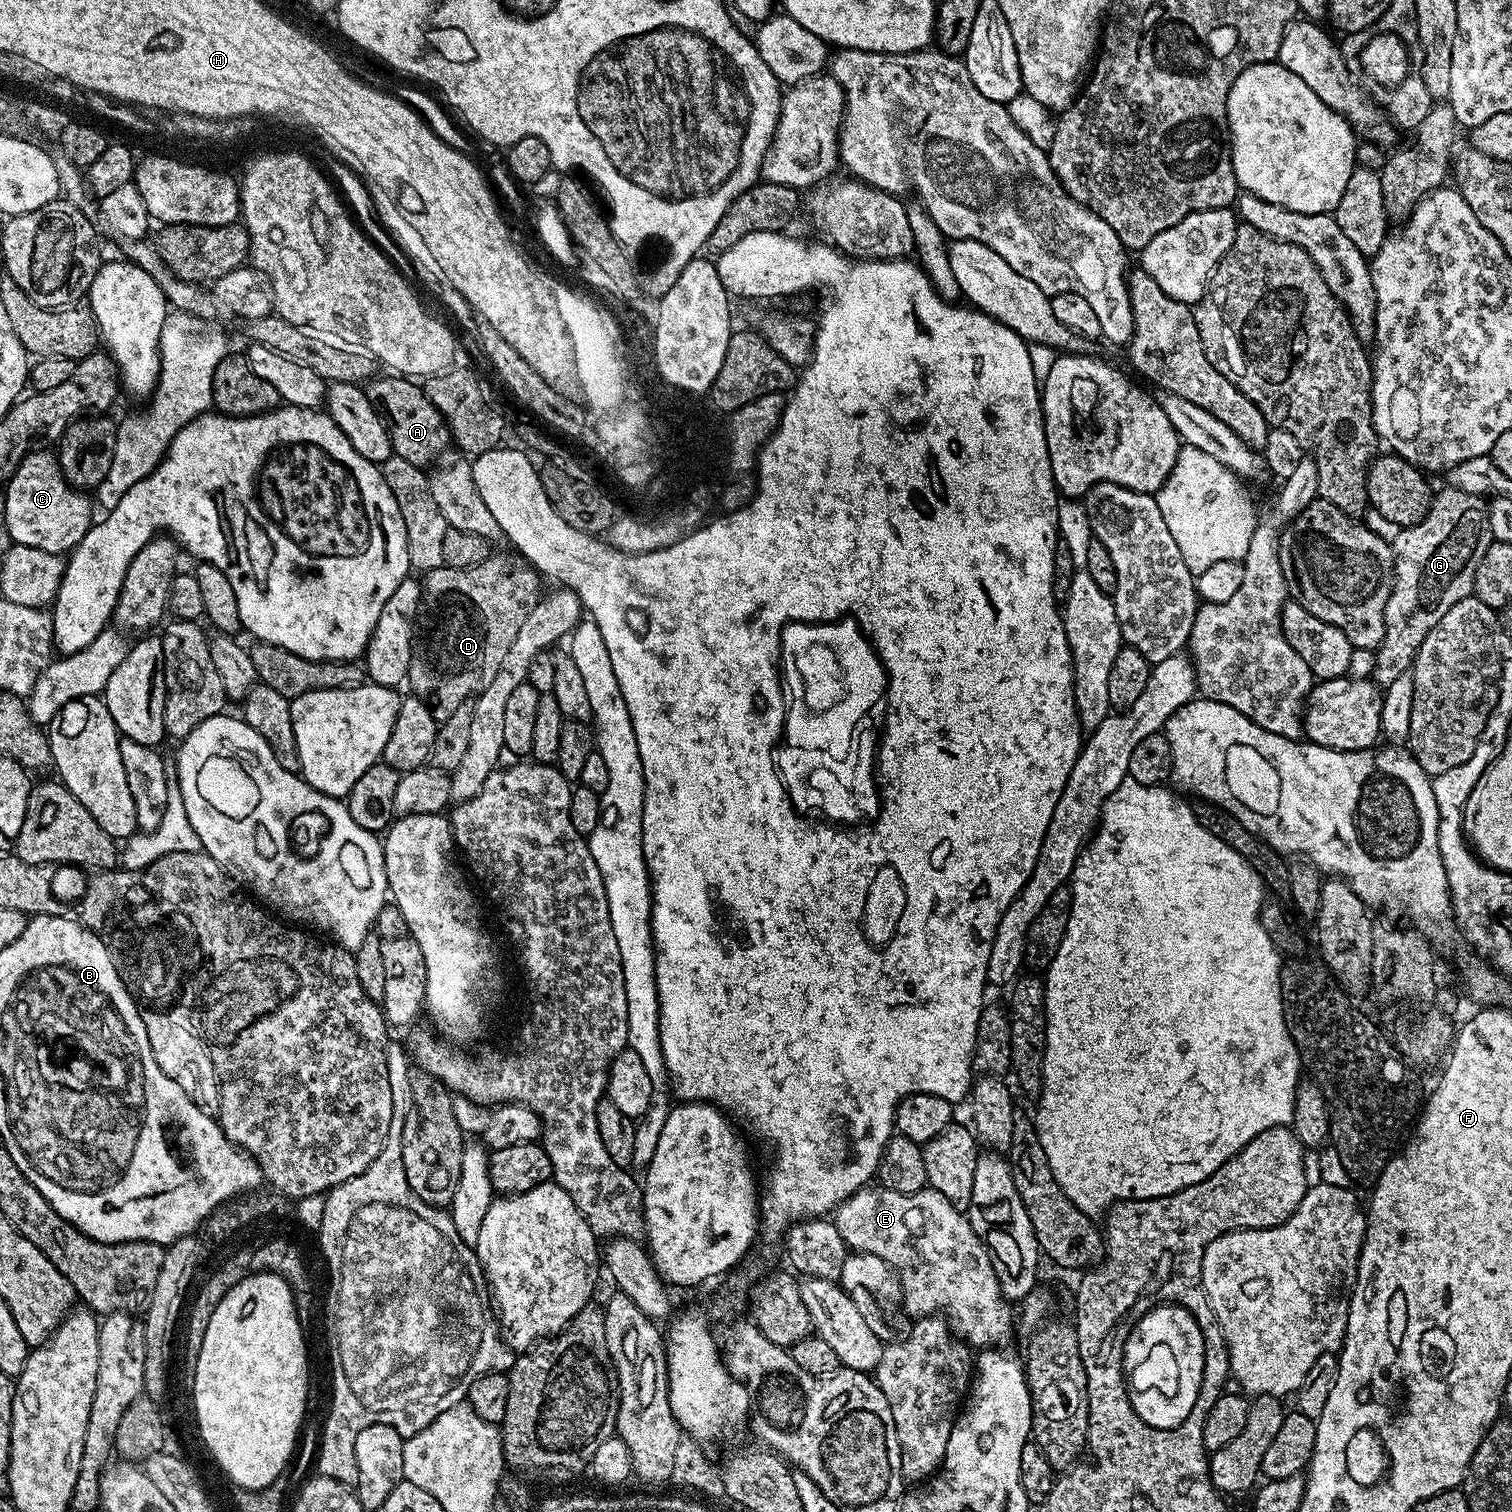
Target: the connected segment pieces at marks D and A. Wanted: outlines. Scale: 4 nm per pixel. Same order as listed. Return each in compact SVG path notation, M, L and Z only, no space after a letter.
M492 554L473 568L445 566L436 568L423 577L422 584L426 595L422 604L426 609L426 616L428 612L428 625L424 628L424 637L421 640L419 637L418 647L410 658L406 684L407 687L412 687L409 689L415 695L426 702L438 722L450 718L450 714L454 714L460 704L484 692L486 686L494 682L494 674L498 674L498 666L502 666L518 629L522 627L522 622L526 622L526 618L540 600L541 577L523 559L512 556Z
M399 374L384 375L388 376L377 375L369 379L366 391L372 405L384 418L393 453L398 458L406 458L406 462L414 462L414 466L427 469L433 462L439 461L453 443L448 423L444 421L444 415L436 409L434 402L430 402L423 387L415 379L405 378Z

